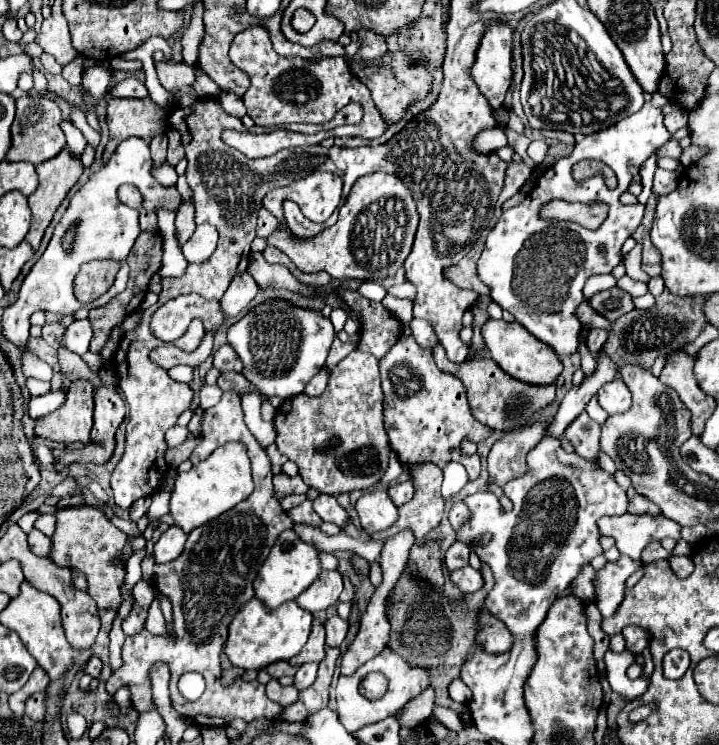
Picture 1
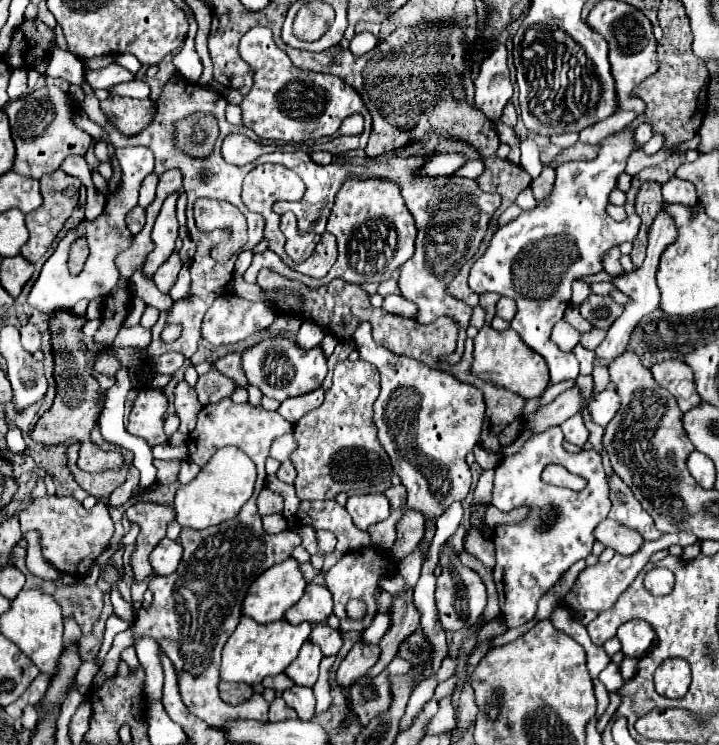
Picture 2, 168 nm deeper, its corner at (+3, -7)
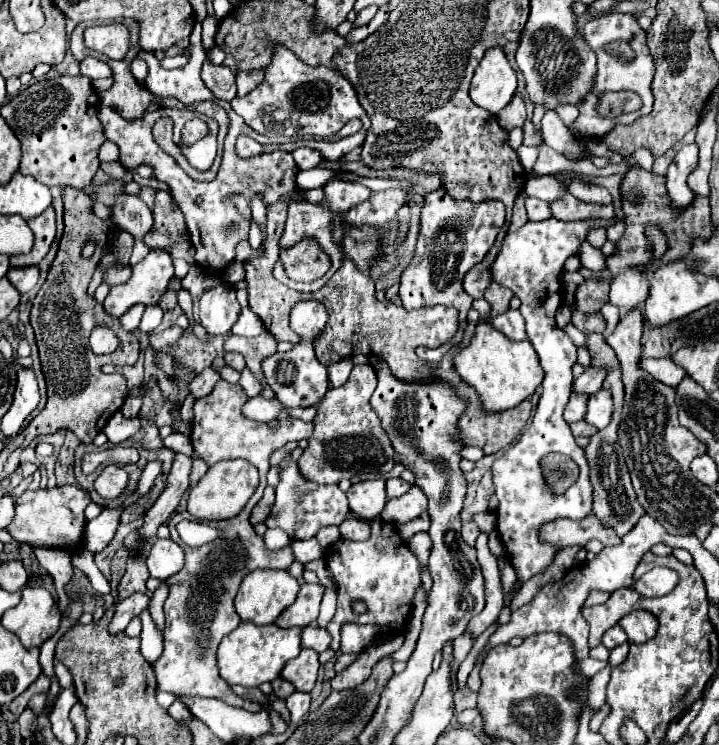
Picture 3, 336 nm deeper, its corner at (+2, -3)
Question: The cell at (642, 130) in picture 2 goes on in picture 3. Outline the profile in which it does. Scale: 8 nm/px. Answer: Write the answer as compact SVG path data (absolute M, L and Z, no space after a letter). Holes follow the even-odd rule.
M548 110L542 118L542 132L544 132L544 140L550 148L554 148L558 154L562 156L580 156L580 160L586 160L588 156L582 156L582 148L578 144L578 140L574 140L574 136L570 134L570 130L562 124L562 120L558 118L556 112Z

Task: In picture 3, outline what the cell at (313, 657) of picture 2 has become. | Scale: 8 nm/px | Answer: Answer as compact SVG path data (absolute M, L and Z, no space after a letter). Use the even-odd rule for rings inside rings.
M302 650L294 660L290 660L284 670L280 672L282 678L292 682L298 690L310 692L314 688L314 682L318 678L318 652L314 650Z

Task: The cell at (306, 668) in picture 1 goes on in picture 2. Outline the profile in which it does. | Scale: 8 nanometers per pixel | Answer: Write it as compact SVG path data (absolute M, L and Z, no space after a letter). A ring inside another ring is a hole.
M293 686L283 692L283 698L297 712L299 720L311 720L315 716L315 696L311 688Z

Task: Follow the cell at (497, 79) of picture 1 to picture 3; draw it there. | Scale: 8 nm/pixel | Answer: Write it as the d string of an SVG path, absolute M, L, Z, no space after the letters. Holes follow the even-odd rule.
M500 46L490 48L474 72L470 86L472 102L492 114L498 114L512 100L514 92L516 72L508 64L504 50Z

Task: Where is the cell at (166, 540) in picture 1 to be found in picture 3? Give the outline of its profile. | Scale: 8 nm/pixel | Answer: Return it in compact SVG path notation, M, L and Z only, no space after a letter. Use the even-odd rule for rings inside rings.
M156 538L150 548L150 554L146 558L146 564L148 564L152 578L166 580L182 568L184 550L172 538L166 538L166 540Z

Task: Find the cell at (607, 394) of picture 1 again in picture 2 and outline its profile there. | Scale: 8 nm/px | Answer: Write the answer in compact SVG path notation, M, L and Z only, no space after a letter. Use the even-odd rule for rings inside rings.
M609 384L603 392L599 392L599 394L593 396L593 400L589 402L589 414L591 414L591 418L593 418L595 424L599 424L599 426L605 428L609 424L609 420L617 414L619 406L621 406L619 394L615 392L613 384Z

